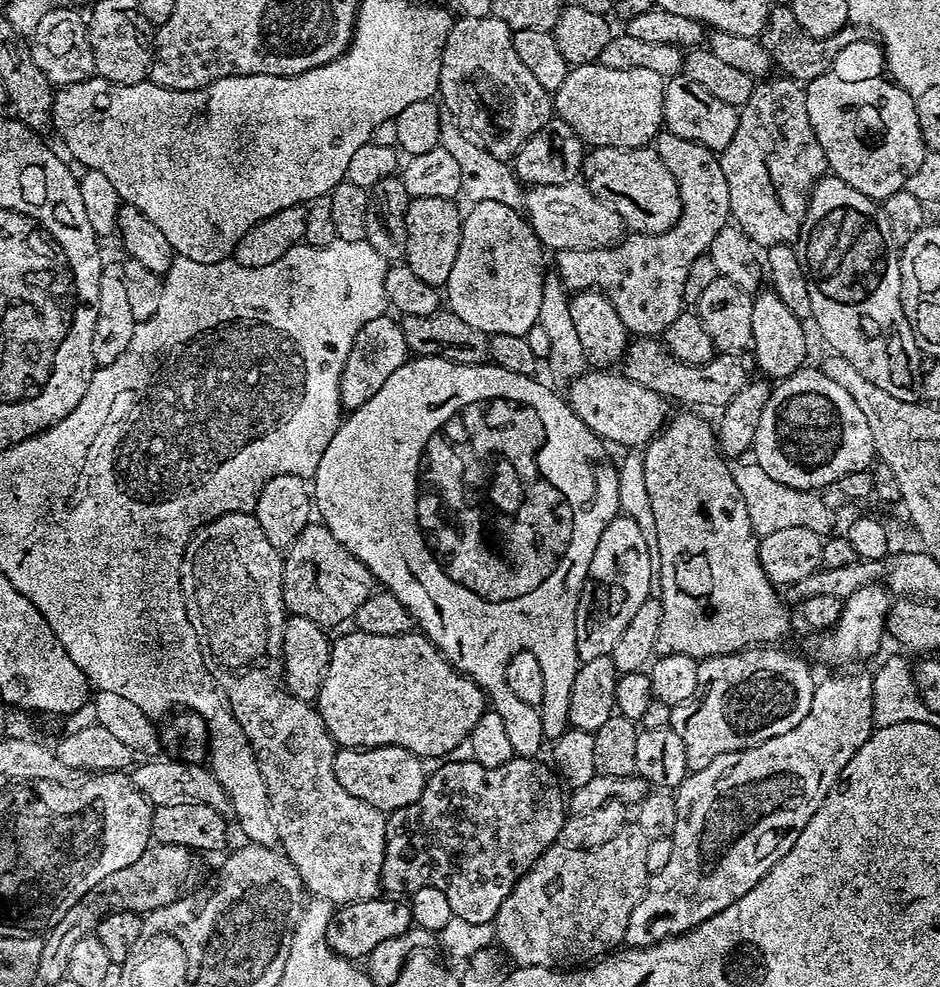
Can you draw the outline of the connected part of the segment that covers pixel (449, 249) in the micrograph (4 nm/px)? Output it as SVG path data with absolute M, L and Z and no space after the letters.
M439 194L417 196L409 199L406 218L406 246L403 259L424 282L437 286L447 285L450 270L454 270L454 258L458 258L462 208L455 199Z

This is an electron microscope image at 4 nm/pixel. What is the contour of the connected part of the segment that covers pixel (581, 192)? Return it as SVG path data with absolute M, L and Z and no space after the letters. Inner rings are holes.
M584 182L529 187L523 193L522 208L540 243L545 246L553 244L553 249L556 250L579 246L607 246L619 241L626 228L615 208L607 200L600 199Z

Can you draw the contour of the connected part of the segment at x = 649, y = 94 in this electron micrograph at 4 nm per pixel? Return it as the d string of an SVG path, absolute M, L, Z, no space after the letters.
M599 62L578 64L569 67L562 86L554 93L554 112L559 119L566 121L589 145L601 144L639 148L648 146L656 139L664 122L665 77L649 68L615 68Z

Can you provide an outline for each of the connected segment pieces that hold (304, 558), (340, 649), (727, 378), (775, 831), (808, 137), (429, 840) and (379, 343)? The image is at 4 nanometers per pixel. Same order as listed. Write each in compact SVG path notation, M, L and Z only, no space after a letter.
M310 522L286 548L284 561L284 606L289 613L305 616L325 626L351 621L374 591L374 575L322 522Z
M351 630L345 636L340 636L331 641L332 657L320 690L314 697L315 707L318 709L328 732L334 737L337 745L345 748L377 748L378 746L402 746L421 758L438 756L441 758L452 754L456 747L466 738L470 737L478 718L486 711L486 693L483 688L469 675L462 674L461 670L441 651L439 645L424 635L423 631L413 630L406 634L391 636L390 634L372 634Z
M637 335L628 345L628 351L622 361L623 375L643 384L650 384L666 398L685 400L685 405L713 404L716 410L723 409L725 404L746 386L754 372L754 360L751 355L739 356L739 351L724 350L707 360L704 364L691 364L680 359L663 339L655 335Z
M840 670L837 676L828 676L825 680L823 677L817 683L814 690L814 702L810 702L810 712L806 714L806 718L802 718L802 722L798 722L798 726L785 727L784 732L778 733L777 736L766 737L761 744L752 744L749 748L740 746L735 750L723 752L721 756L714 758L714 762L710 762L704 768L689 771L684 781L675 789L676 801L678 802L678 818L674 830L670 834L672 841L670 862L666 862L666 866L662 866L662 870L649 875L646 890L642 894L638 906L634 906L630 932L633 937L636 935L640 939L637 941L647 941L649 939L648 931L651 928L660 932L656 934L687 932L695 924L701 924L706 918L721 912L726 906L730 906L738 898L742 898L742 894L746 894L752 889L792 849L794 842L798 842L798 834L802 834L802 830L806 828L806 822L810 822L810 818L814 818L814 810L818 810L818 806L822 806L822 802L828 797L829 790L835 786L836 779L840 777L840 771L846 766L846 762L850 762L850 758L854 758L854 754L870 739L874 731L876 705L872 699L872 676L864 672L844 671L848 670Z
M768 78L763 82L757 83L756 89L750 94L748 101L739 109L740 117L738 118L738 130L734 130L734 138L730 138L730 146L726 146L723 152L719 153L722 174L726 174L726 186L730 190L731 219L735 221L735 223L740 224L742 230L746 230L746 234L750 234L750 238L754 238L765 246L792 242L799 237L800 227L806 218L808 199L812 196L812 187L816 185L817 180L825 175L826 172L824 151L818 142L818 138L814 134L814 130L810 126L810 114L806 114L805 85L795 78L779 78L780 80L770 79L771 78Z
M516 754L502 766L484 766L480 764L479 761L471 759L452 758L444 762L437 772L431 773L431 775L425 779L424 792L418 798L418 802L410 802L410 806L402 806L397 812L391 813L391 815L387 817L388 841L386 842L386 854L384 855L383 887L385 889L408 888L407 890L415 890L427 884L433 884L444 891L446 898L450 898L453 916L466 918L466 922L492 924L496 919L498 910L502 906L502 902L506 902L506 898L510 894L512 887L516 885L517 880L528 873L532 863L538 859L551 844L557 843L557 841L561 839L564 831L566 792L560 789L560 784L562 785L561 777L557 775L551 767L548 769L542 761L543 759L540 758Z
M391 315L370 318L370 322L358 330L354 346L350 346L346 366L340 375L340 402L345 409L351 410L366 403L382 388L382 382L386 382L386 378L390 378L390 374L394 374L394 370L409 359L410 347L404 337L401 321Z

